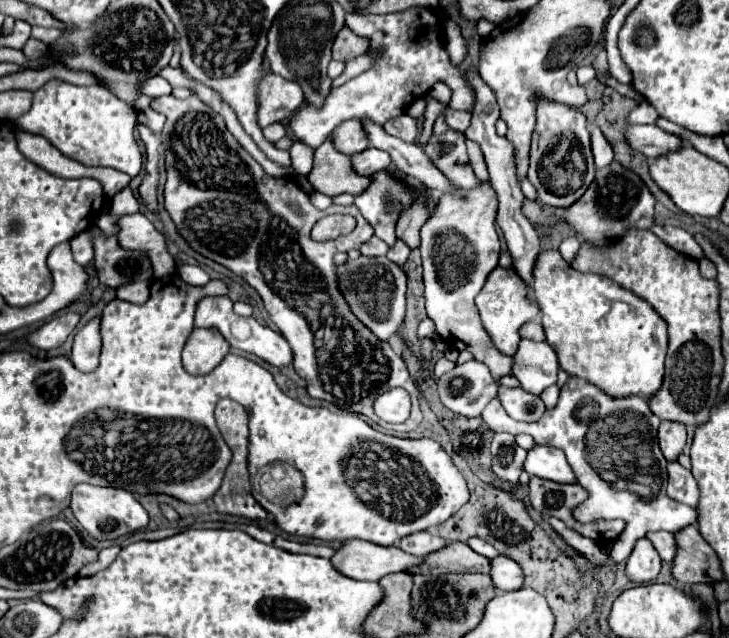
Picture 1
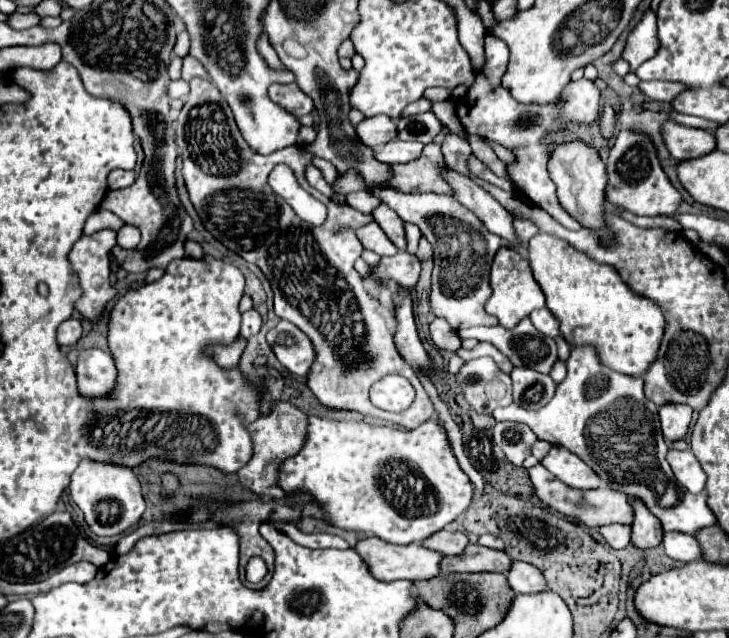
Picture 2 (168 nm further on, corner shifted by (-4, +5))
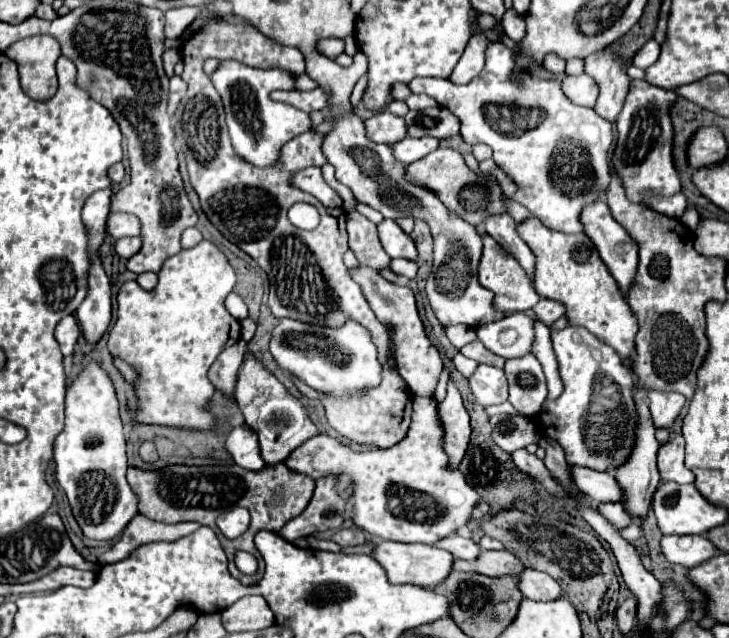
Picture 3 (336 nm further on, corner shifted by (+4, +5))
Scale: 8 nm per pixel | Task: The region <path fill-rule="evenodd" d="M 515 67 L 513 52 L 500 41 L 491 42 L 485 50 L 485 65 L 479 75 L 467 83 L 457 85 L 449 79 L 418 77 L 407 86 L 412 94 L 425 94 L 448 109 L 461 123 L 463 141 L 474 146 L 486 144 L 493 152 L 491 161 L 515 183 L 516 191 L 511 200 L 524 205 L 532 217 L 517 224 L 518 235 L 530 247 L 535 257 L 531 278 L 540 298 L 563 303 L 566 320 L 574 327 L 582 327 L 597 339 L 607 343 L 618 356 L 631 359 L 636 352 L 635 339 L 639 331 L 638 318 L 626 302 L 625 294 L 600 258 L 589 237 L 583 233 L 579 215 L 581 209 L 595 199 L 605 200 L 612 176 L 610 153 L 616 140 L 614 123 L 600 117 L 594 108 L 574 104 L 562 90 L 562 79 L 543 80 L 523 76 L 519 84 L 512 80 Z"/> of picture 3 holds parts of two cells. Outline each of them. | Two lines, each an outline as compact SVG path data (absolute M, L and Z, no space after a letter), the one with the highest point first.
M500 41L491 42L487 45L485 50L485 65L482 68L482 72L479 75L467 83L467 85L457 85L451 83L449 79L433 78L433 77L418 77L407 86L410 87L412 94L425 94L430 98L433 98L435 102L438 102L442 107L448 109L461 123L460 135L463 141L474 146L475 144L486 144L490 146L493 152L491 161L499 167L507 177L515 183L516 191L511 196L511 200L517 201L521 205L524 205L533 217L541 219L541 223L551 231L564 232L564 234L575 234L583 232L582 225L580 224L579 215L581 209L588 203L594 202L595 199L605 200L605 193L608 190L609 183L612 176L612 166L610 160L610 153L616 140L616 133L614 133L614 123L607 121L603 117L600 117L594 108L588 108L574 104L574 102L567 99L564 91L562 90L562 79L549 79L543 80L534 78L532 76L523 76L523 80L519 84L515 84L512 80L513 69L515 67L513 52L510 48L505 46Z
M533 216L517 224L517 230L535 257L531 281L538 296L563 303L568 324L593 333L597 339L617 351L623 362L631 359L636 352L638 318L630 309L625 294L619 290L618 283L615 282L589 237L583 232L564 234L551 231L541 223L541 219Z

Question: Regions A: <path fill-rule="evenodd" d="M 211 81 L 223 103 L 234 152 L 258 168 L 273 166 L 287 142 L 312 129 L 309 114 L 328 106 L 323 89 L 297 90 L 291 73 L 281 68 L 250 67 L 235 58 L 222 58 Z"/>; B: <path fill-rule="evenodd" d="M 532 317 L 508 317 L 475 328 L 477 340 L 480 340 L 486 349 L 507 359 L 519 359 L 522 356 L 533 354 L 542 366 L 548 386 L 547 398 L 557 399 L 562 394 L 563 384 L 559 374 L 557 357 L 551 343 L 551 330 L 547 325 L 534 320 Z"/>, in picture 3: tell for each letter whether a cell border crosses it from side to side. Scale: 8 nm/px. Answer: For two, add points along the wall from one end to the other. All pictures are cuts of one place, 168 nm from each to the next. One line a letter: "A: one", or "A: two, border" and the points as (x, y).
A: two, border (295, 89), (275, 89), (269, 96), (273, 100), (289, 103), (308, 114)
B: two, border (533, 324), (534, 339), (531, 344), (531, 353)

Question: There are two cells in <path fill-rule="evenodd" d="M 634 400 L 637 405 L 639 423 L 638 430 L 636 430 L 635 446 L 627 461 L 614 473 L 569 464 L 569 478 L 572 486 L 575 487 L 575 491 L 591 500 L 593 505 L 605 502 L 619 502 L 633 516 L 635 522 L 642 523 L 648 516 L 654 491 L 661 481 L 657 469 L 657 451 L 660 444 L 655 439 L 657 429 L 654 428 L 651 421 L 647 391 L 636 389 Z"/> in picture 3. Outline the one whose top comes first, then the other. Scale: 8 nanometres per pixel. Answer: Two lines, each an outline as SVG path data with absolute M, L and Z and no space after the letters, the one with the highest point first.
M636 389L634 393L634 400L637 405L638 412L638 430L636 430L636 440L633 451L630 457L627 458L618 471L614 472L617 479L618 486L624 493L619 503L625 507L625 510L633 516L635 522L642 523L648 516L651 508L654 491L658 488L661 481L659 471L657 469L657 451L660 447L658 440L655 439L654 424L651 421L649 404L647 400L647 391Z
M569 464L569 478L575 491L591 500L593 505L619 502L624 497L614 473Z

